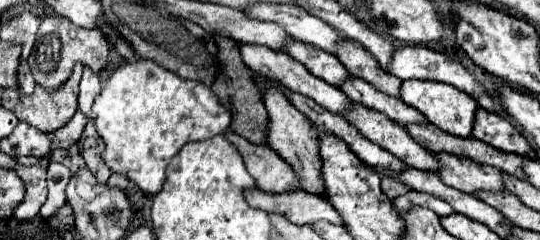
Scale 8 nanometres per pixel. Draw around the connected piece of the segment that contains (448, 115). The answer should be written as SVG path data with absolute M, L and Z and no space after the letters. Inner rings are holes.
M404 81L402 89L400 89L400 99L418 109L430 123L434 123L436 127L440 127L446 133L452 133L456 137L472 137L472 127L474 127L474 115L476 109L480 107L476 103L474 97L468 97L468 93L454 89L452 85L446 83L436 83L436 81Z

